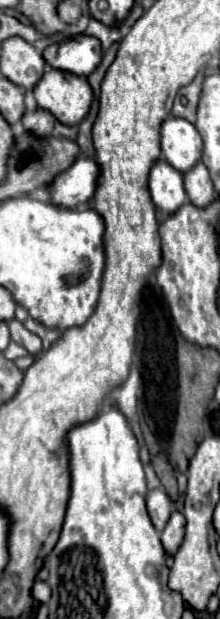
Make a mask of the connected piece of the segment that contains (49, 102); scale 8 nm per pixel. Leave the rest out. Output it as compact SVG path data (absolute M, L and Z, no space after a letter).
M46 69L34 87L34 97L38 105L52 111L60 123L76 125L90 109L92 89L84 77L60 69Z

